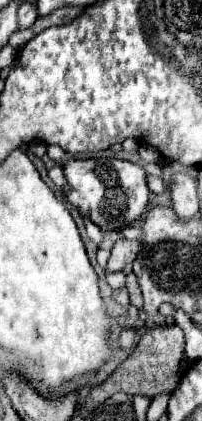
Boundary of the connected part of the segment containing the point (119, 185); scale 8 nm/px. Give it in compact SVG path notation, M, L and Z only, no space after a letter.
M71 159L63 165L63 173L69 183L65 189L67 201L101 231L119 231L139 221L147 211L151 191L145 169L137 163L123 159Z

